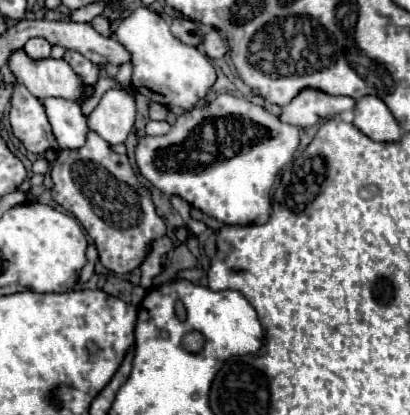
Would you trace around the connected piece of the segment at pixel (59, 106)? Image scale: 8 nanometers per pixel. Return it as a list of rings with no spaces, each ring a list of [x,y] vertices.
[[[46,98],[44,108],[58,148],[74,150],[84,146],[88,128],[86,118],[80,112],[80,104],[64,98]]]

